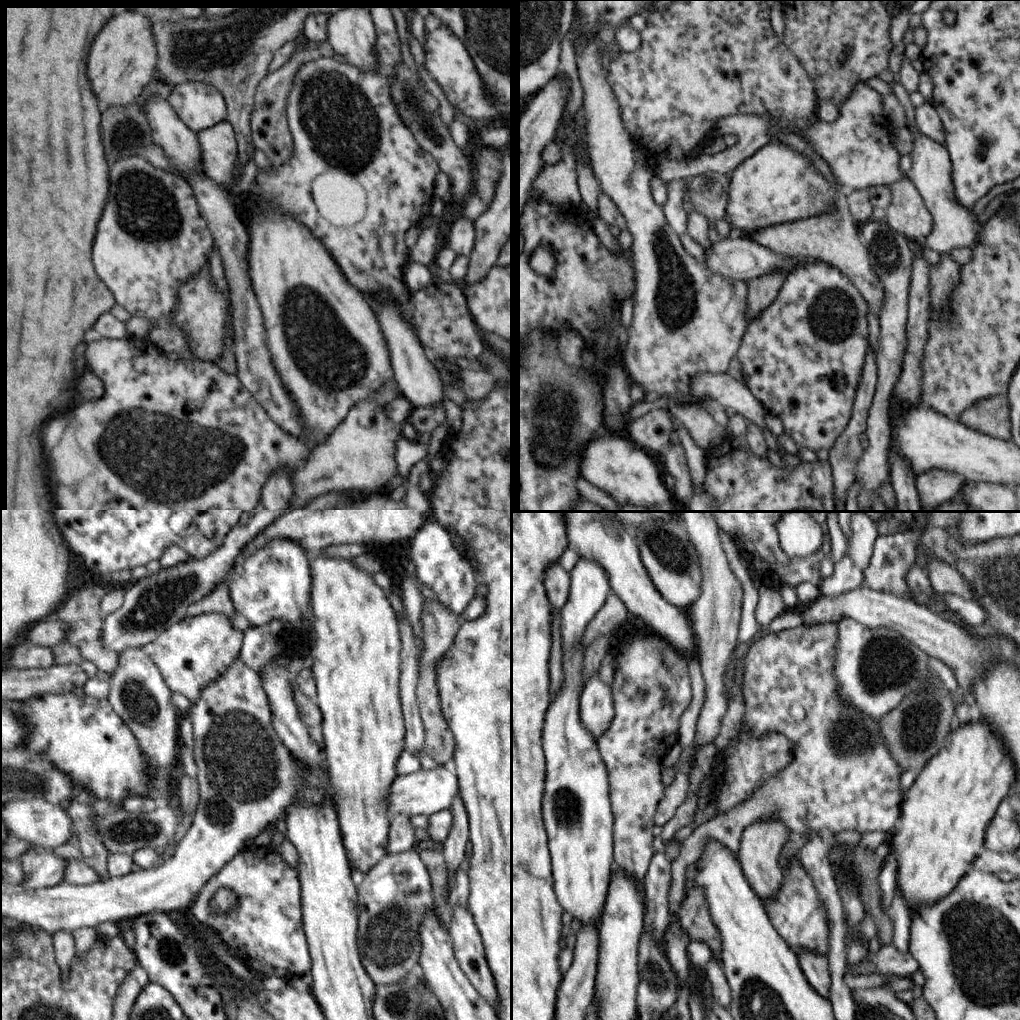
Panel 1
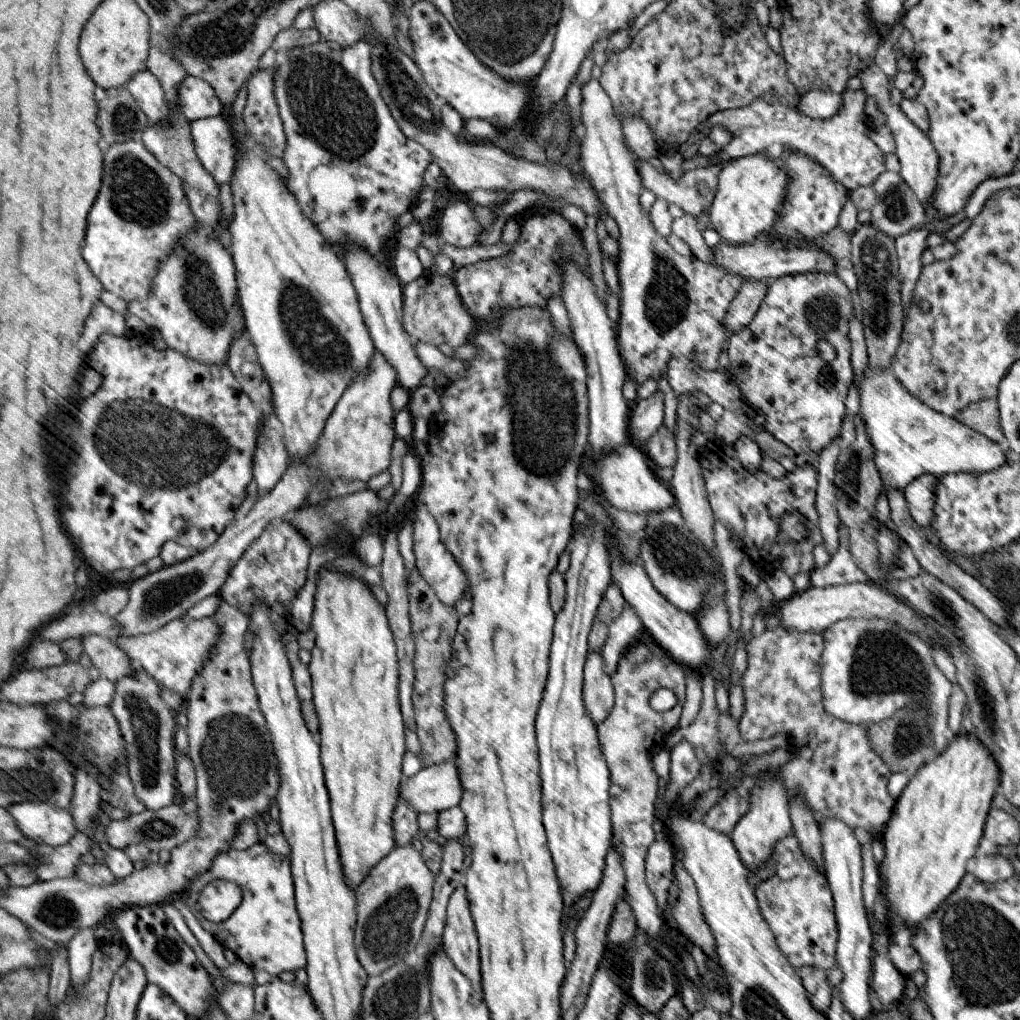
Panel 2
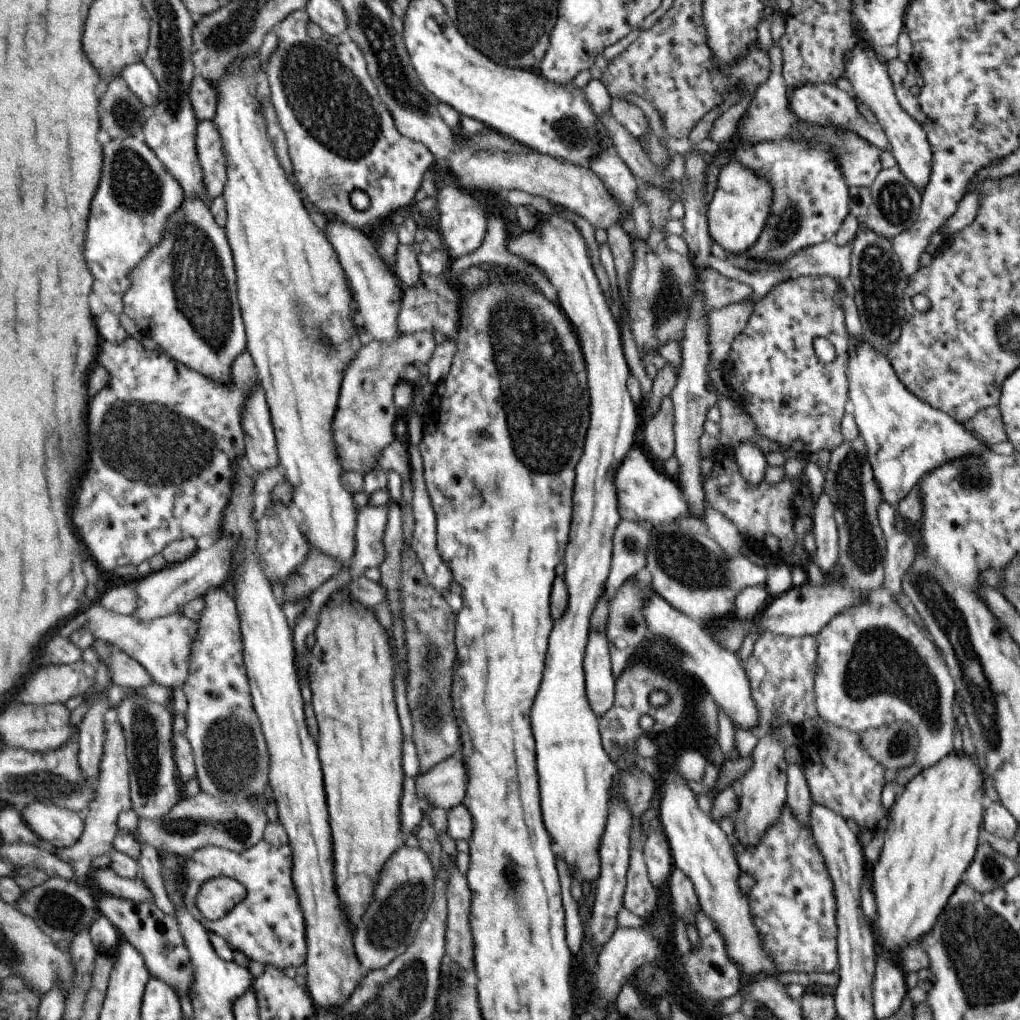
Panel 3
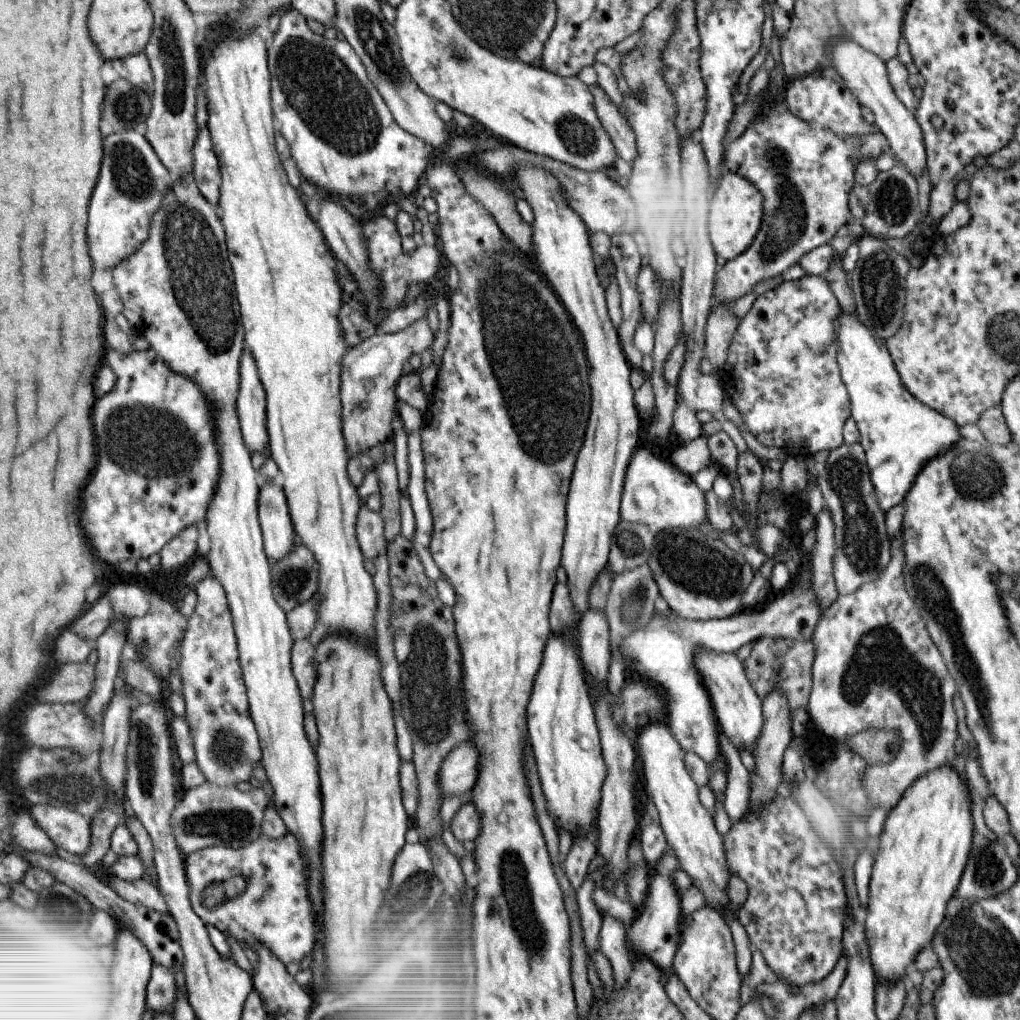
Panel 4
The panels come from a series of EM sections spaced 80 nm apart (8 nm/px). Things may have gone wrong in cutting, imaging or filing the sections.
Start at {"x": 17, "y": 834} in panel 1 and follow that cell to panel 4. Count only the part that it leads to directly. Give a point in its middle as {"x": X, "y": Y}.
{"x": 69, "y": 829}

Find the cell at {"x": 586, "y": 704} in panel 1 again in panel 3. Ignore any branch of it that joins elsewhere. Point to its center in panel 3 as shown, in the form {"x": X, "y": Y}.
{"x": 598, "y": 677}

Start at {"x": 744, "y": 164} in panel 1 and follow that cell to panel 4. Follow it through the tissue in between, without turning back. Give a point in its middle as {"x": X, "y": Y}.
{"x": 734, "y": 212}

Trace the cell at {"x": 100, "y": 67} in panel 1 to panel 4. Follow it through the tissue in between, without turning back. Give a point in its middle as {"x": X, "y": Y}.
{"x": 123, "y": 23}

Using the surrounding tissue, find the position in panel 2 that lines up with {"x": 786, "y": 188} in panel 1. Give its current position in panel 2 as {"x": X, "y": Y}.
{"x": 776, "y": 187}

